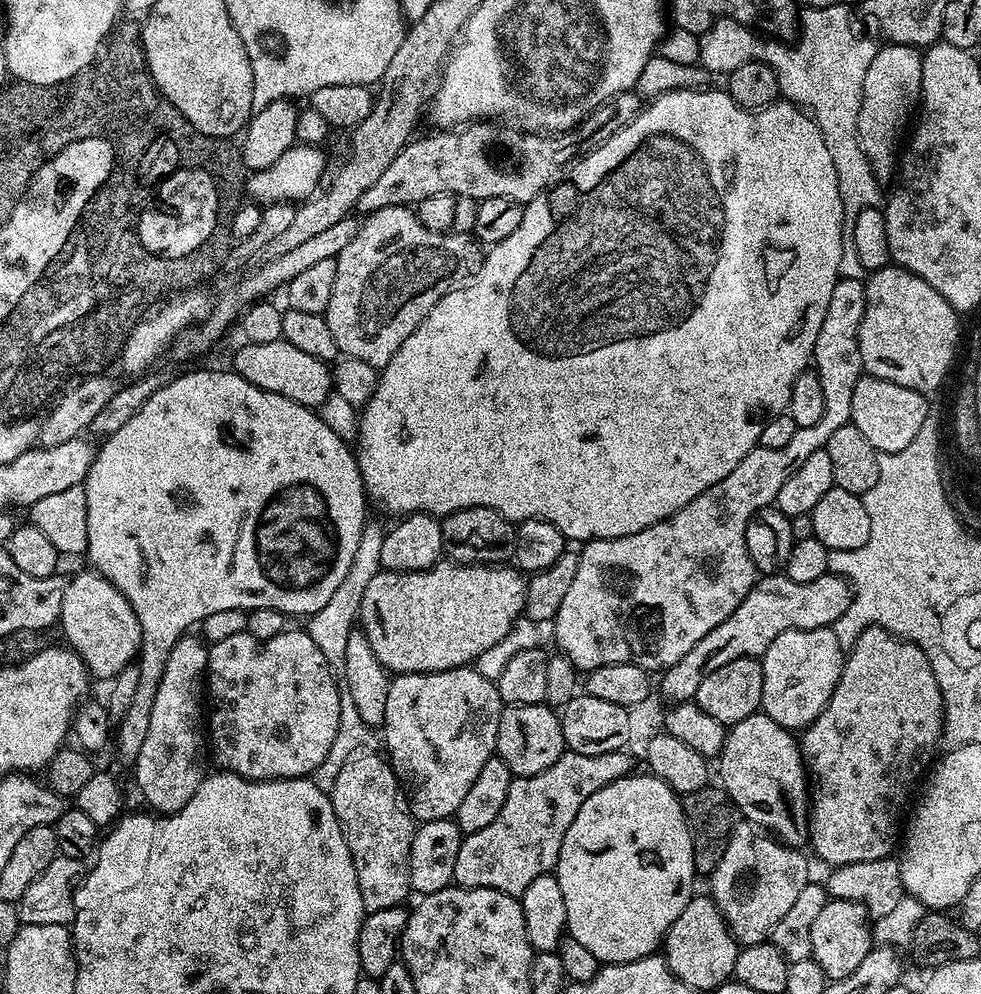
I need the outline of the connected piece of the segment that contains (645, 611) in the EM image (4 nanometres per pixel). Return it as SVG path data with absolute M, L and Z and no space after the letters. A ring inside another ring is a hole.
M841 278L837 280L834 291L830 294L830 303L826 305L826 318L822 318L822 330L818 330L818 342L812 351L814 371L818 382L822 382L822 395L826 398L826 410L822 410L822 418L818 423L814 426L797 428L794 438L790 438L790 442L778 450L766 450L759 446L750 450L750 454L746 454L746 458L742 458L742 462L738 462L738 466L734 466L734 470L730 470L730 474L726 474L726 478L722 478L722 482L714 482L714 486L710 486L710 490L698 494L698 498L694 498L694 502L682 506L682 510L678 510L670 518L666 518L646 530L638 530L638 534L626 534L622 538L614 538L613 540L587 541L581 547L584 549L579 549L578 574L574 574L574 583L570 586L570 591L566 593L566 598L562 598L562 606L558 606L554 627L556 627L556 648L581 673L587 674L593 672L595 668L614 666L615 664L633 664L649 670L655 670L655 668L663 670L674 666L674 662L678 662L678 658L690 654L690 650L694 650L694 646L698 646L698 642L702 642L702 638L706 638L706 634L710 634L710 630L714 630L714 626L726 622L726 618L730 618L730 614L734 614L734 610L738 610L742 598L746 598L746 594L750 594L750 590L758 579L754 562L750 562L750 554L746 550L746 526L750 522L750 518L754 513L761 512L763 508L775 505L778 490L782 490L782 482L786 482L786 478L790 478L790 474L794 474L794 470L798 470L798 466L802 466L802 462L806 462L806 458L810 458L810 454L814 454L819 448L825 447L830 442L834 430L846 426L852 419L850 406L854 399L854 386L858 386L862 375L860 351L858 350L858 326L862 326L862 314L866 314L864 285L863 279Z

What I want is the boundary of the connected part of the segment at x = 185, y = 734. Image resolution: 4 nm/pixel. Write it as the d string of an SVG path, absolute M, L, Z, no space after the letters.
M185 634L168 656L164 673L160 675L158 694L154 698L154 714L150 714L150 730L142 753L142 765L148 776L156 776L148 784L152 791L152 800L160 804L159 811L167 814L182 810L194 790L204 780L204 756L200 753L200 736L202 740L202 712L196 705L196 683L208 671L209 645L199 635Z

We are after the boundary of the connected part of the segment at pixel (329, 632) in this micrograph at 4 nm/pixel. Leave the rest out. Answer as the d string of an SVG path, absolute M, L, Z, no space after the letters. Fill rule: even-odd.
M369 519L365 523L362 538L358 538L358 550L354 550L354 562L350 562L350 570L346 570L346 578L342 578L342 583L338 590L334 590L334 595L328 599L326 606L307 617L306 630L310 638L314 638L318 650L322 650L326 662L337 674L343 673L346 666L346 642L350 639L352 629L357 627L366 586L370 583L370 578L374 578L382 570L380 563L385 531L385 525L380 525L376 520Z

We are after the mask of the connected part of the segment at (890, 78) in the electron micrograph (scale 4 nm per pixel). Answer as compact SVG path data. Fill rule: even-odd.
M888 42L877 47L874 62L870 62L870 70L866 70L858 110L859 145L871 162L872 172L882 182L889 181L895 173L900 140L903 134L905 137L906 124L908 119L909 122L913 119L914 105L920 98L923 61L921 49Z

